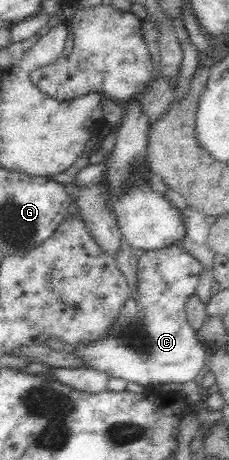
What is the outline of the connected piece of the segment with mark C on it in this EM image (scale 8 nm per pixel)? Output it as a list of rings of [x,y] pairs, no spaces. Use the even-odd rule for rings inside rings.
[[[178,245],[144,251],[137,262],[138,300],[129,297],[114,328],[102,342],[68,350],[78,353],[90,368],[142,386],[194,381],[208,358],[204,344],[197,340],[195,330],[188,323],[185,305],[189,295],[196,291],[202,265]]]

